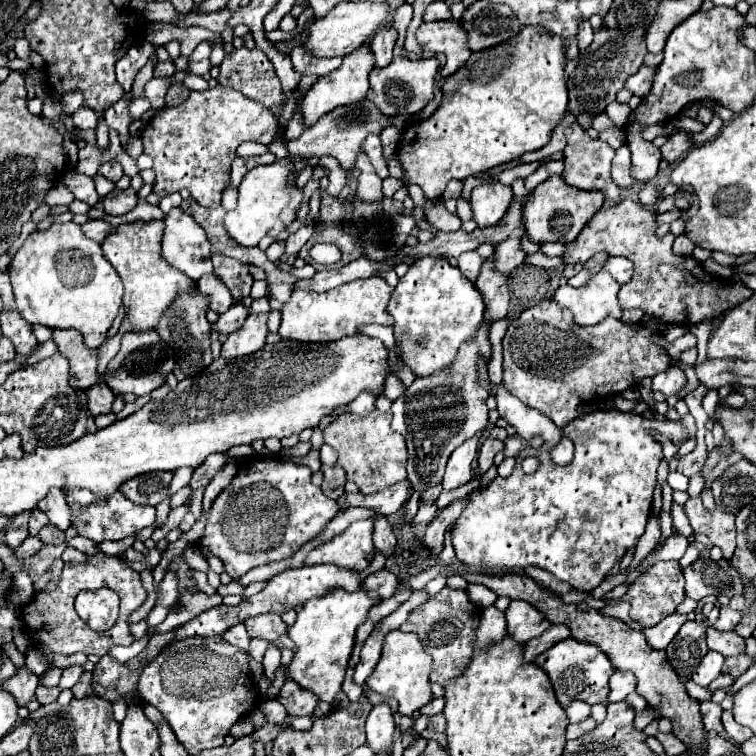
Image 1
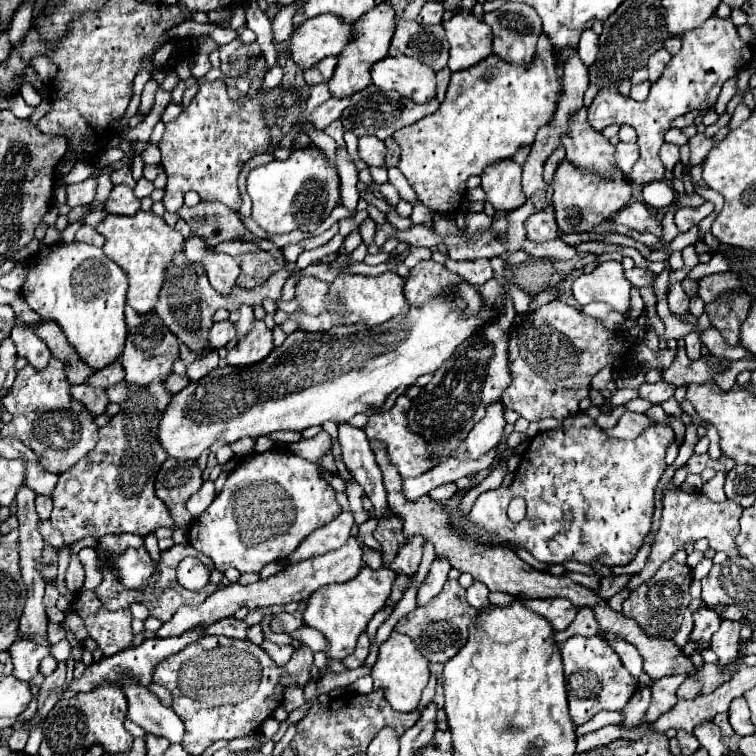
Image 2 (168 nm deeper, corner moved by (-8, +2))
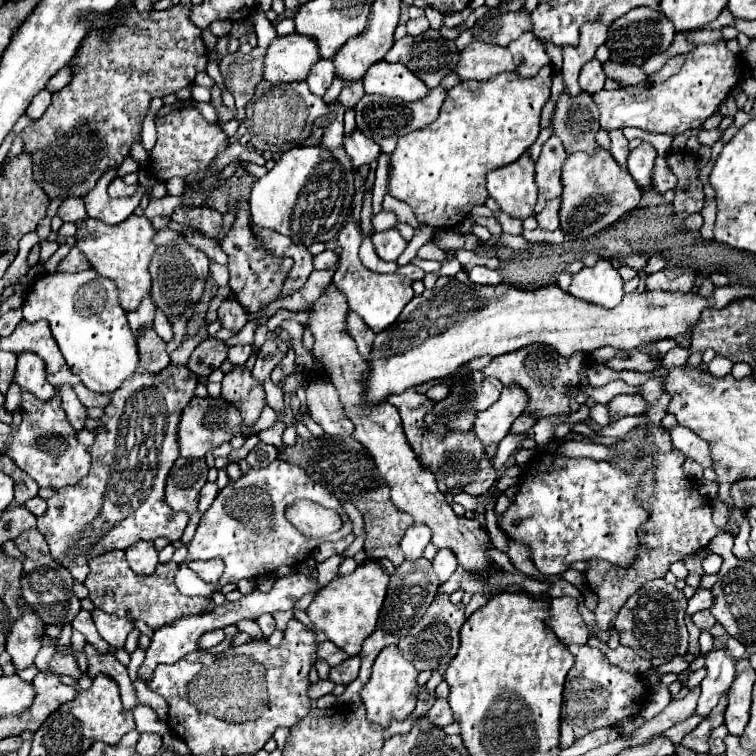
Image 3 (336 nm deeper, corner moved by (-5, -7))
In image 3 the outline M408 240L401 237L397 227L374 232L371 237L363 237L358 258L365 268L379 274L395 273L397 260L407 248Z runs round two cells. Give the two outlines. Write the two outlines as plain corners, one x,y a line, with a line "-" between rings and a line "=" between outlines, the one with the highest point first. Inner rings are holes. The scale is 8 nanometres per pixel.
397,227
374,232
371,236
371,241
377,256
381,260
386,260
386,262
397,261
408,245
408,240
401,237
400,230
=
363,237
358,258
361,260
365,268
379,274
395,273
397,271
397,261
386,262
377,256
375,247
372,244
371,237

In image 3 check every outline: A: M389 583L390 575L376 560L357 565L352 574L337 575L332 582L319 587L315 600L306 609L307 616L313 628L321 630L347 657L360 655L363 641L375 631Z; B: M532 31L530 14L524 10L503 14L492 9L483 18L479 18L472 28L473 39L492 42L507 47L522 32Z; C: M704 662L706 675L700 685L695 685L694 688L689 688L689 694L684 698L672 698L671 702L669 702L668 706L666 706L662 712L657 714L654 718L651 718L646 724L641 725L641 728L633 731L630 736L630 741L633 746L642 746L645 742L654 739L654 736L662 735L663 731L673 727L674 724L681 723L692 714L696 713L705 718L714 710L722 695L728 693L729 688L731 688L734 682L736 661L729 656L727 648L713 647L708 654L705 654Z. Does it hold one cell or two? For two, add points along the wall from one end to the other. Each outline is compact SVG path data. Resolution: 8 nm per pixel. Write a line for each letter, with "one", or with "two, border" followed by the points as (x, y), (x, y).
A: one
B: one
C: two, border (700, 685), (695, 705), (696, 712)

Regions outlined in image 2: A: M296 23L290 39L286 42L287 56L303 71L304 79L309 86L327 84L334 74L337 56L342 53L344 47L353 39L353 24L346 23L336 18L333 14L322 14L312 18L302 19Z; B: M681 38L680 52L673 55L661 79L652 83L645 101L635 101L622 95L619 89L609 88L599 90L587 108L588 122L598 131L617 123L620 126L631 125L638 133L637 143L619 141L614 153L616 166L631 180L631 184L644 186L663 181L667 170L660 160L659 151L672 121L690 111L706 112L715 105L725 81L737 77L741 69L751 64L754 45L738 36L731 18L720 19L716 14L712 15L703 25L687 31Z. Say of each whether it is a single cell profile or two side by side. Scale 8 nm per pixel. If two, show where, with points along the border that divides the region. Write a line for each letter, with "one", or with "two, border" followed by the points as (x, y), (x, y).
A: two, border (336, 56), (329, 55), (321, 58), (304, 70)
B: two, border (637, 143), (638, 158), (629, 171), (629, 177)

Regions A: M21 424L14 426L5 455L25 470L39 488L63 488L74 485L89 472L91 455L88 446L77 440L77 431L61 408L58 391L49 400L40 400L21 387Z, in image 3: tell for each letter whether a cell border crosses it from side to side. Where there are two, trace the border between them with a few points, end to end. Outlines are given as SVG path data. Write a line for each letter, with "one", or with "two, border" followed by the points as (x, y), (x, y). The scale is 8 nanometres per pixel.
A: one

